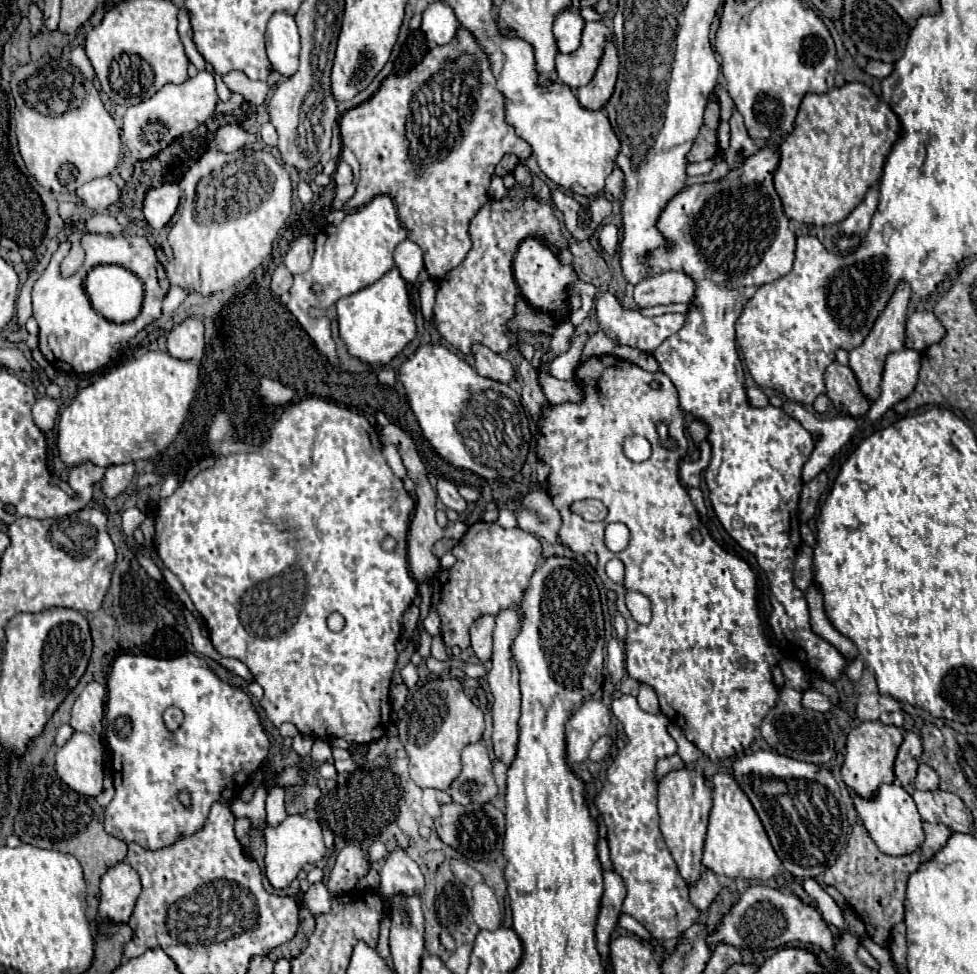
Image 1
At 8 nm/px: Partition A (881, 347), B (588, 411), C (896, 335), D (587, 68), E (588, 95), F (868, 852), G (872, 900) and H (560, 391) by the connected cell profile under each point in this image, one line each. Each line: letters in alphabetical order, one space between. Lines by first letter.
A C
B
D
E
F G
H

